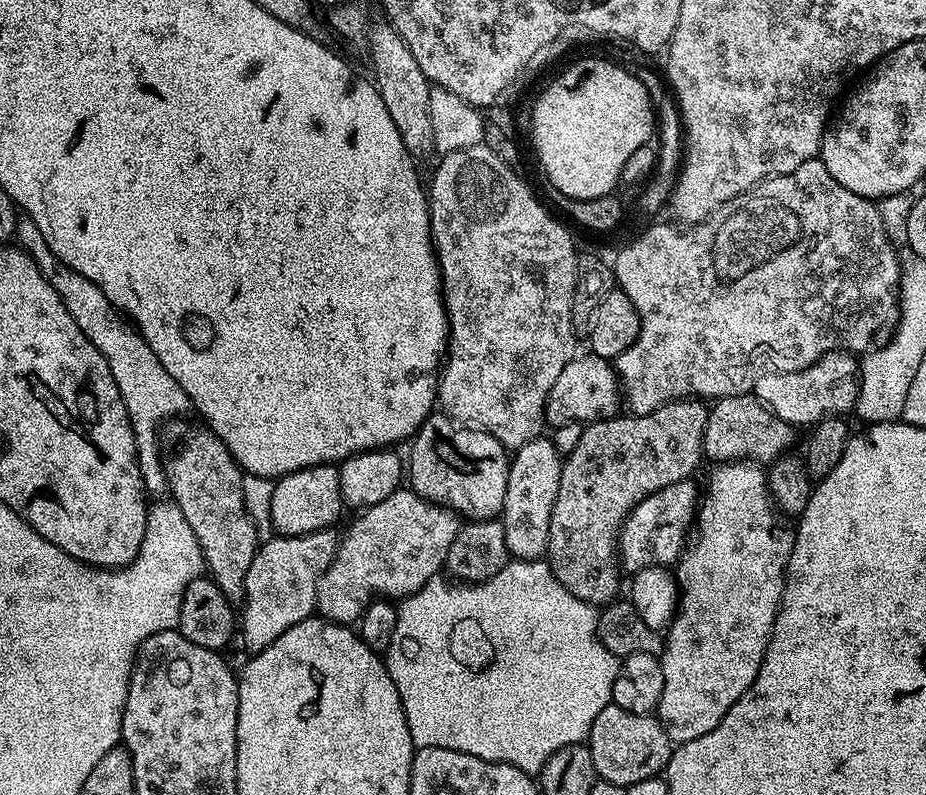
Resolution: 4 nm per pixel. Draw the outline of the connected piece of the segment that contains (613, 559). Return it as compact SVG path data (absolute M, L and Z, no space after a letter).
M700 398L669 400L645 416L617 414L610 420L594 420L585 427L578 446L563 457L560 470L558 498L554 498L550 518L550 538L546 559L552 573L578 598L587 604L603 606L621 595L618 563L618 541L624 519L642 498L654 494L659 488L679 480L687 480L704 456L704 431L709 405Z

